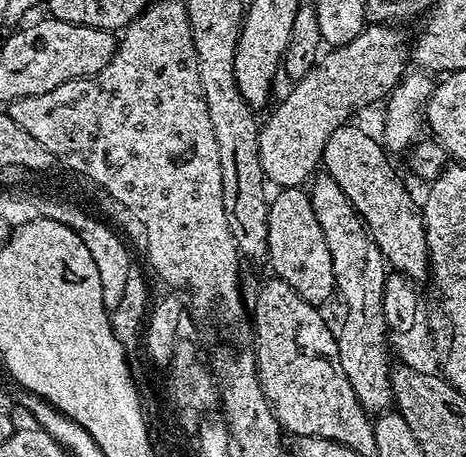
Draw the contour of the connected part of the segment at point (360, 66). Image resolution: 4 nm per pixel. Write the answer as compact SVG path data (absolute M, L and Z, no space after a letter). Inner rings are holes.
M390 25L367 26L365 30L362 30L362 32L352 42L344 44L342 47L327 50L327 55L325 52L325 54L319 58L318 62L310 68L308 74L304 76L303 79L297 80L297 82L291 86L294 88L292 88L291 91L283 97L282 104L280 104L279 107L267 117L267 119L264 119L264 122L258 128L258 152L260 153L260 165L264 169L267 180L269 180L273 186L275 183L275 188L281 189L284 187L302 187L303 184L305 184L305 179L308 178L314 170L319 170L322 161L322 154L328 145L328 137L332 137L334 130L336 130L337 127L343 126L343 124L349 120L346 118L348 118L349 115L357 109L357 107L362 107L365 103L372 102L373 99L380 99L380 101L385 100L393 88L401 82L404 76L404 68L402 69L402 39L396 32L393 31L392 28L393 26Z

